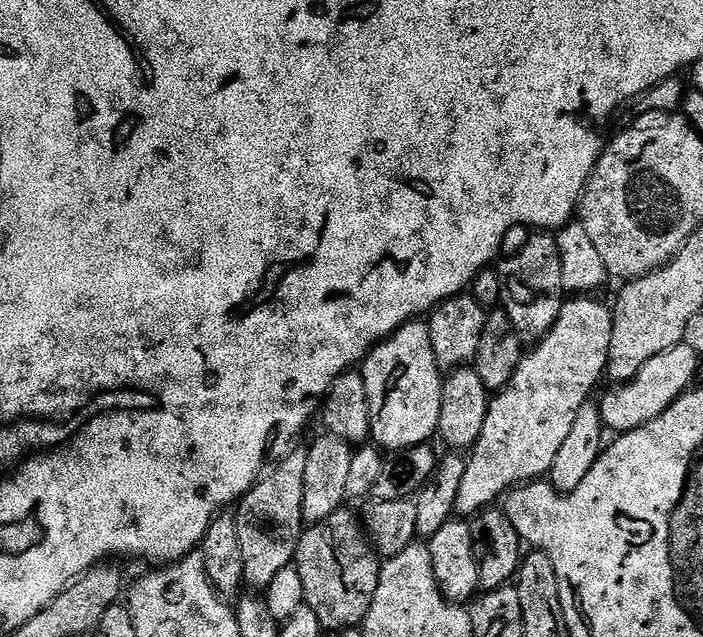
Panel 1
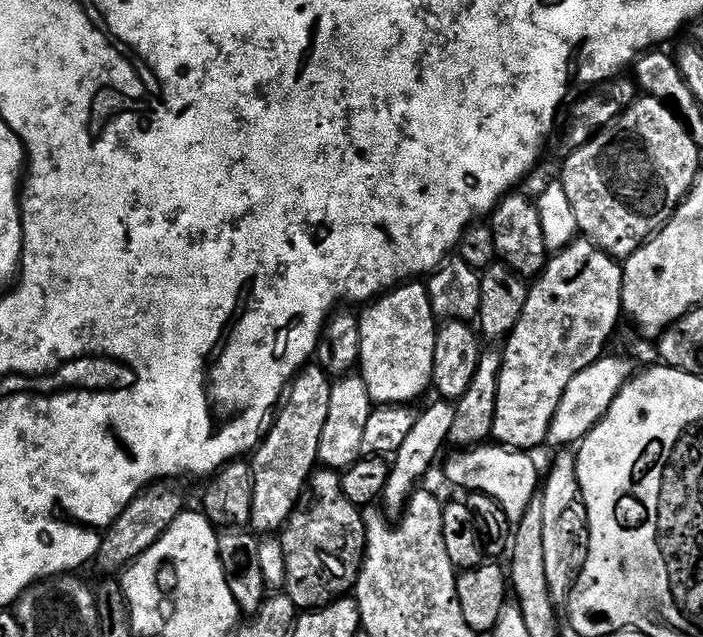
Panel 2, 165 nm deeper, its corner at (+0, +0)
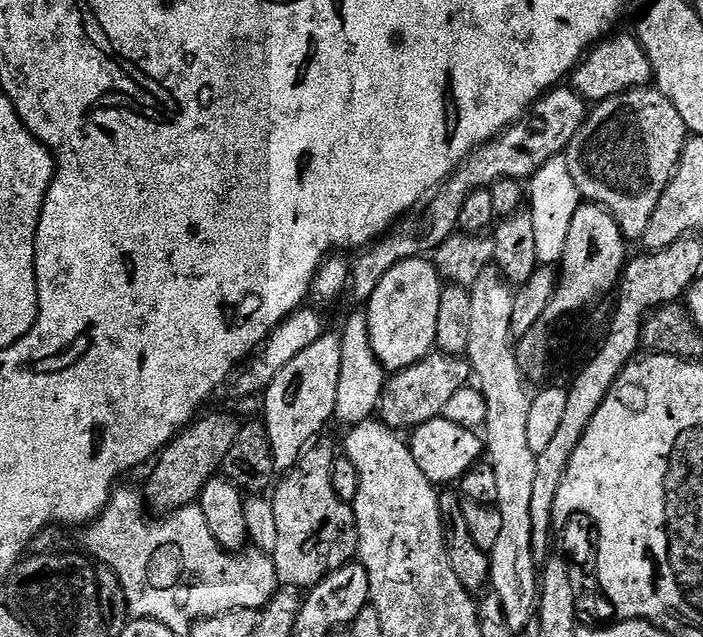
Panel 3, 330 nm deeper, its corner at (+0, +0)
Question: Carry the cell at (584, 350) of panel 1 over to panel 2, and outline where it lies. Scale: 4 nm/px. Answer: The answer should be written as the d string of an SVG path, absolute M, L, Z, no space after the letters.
M583 238L573 240L549 259L544 271L529 287L526 310L502 348L504 365L498 382L498 410L492 431L497 445L513 450L533 450L547 441L550 422L562 402L562 394L566 394L566 386L605 355L607 348L604 347L615 334L616 323L622 320L623 273L623 267L613 257Z

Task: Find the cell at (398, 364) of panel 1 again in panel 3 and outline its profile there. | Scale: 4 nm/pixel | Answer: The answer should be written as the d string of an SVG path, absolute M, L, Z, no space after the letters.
M413 258L406 262L398 262L398 266L394 266L394 270L387 272L378 282L374 294L366 302L368 325L370 326L370 346L374 346L374 354L378 358L378 362L389 373L399 374L405 371L422 358L426 358L436 348L441 287L442 277L437 272L435 263L428 258Z

